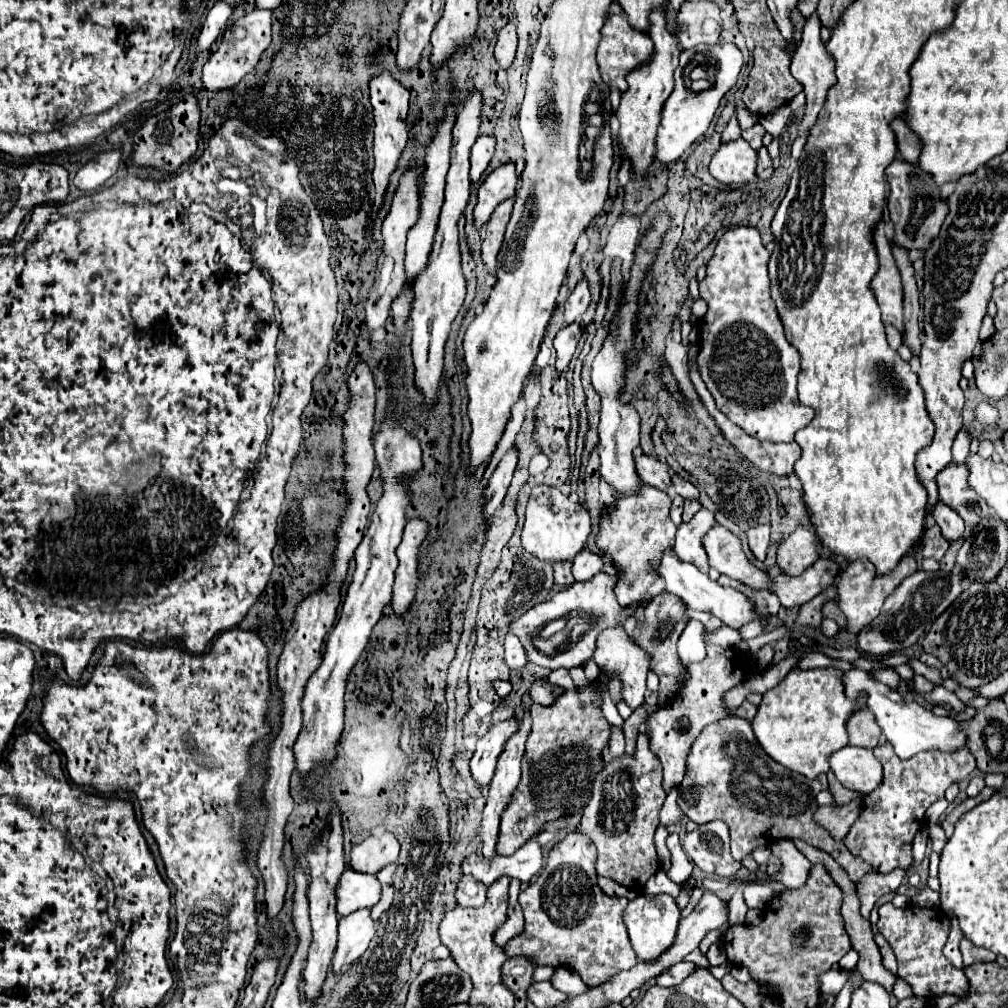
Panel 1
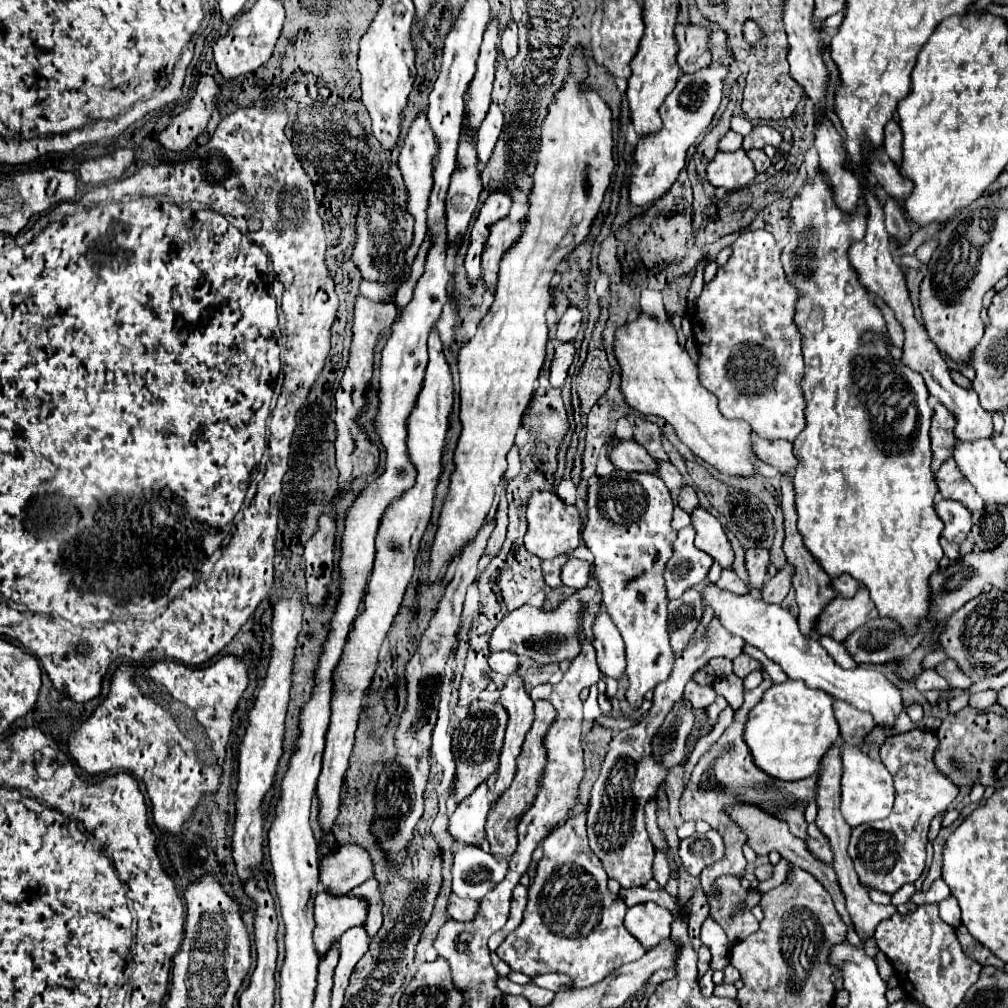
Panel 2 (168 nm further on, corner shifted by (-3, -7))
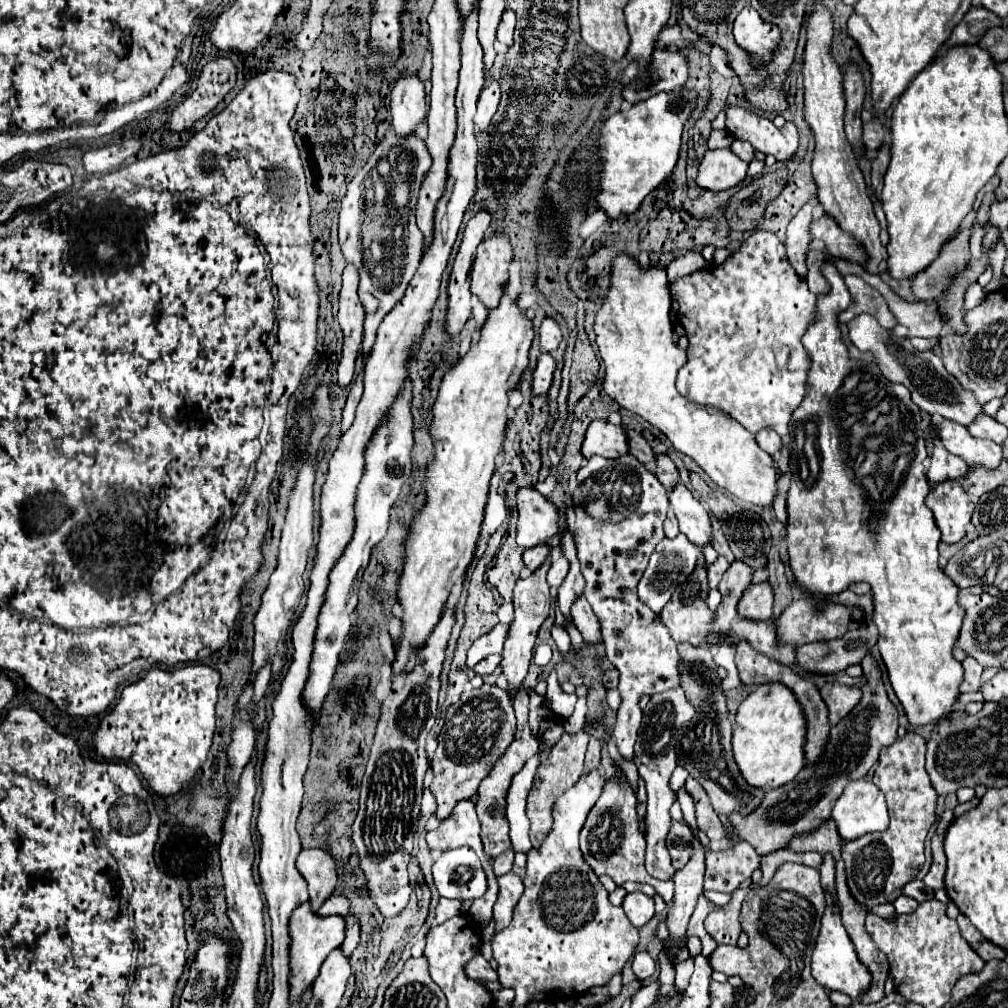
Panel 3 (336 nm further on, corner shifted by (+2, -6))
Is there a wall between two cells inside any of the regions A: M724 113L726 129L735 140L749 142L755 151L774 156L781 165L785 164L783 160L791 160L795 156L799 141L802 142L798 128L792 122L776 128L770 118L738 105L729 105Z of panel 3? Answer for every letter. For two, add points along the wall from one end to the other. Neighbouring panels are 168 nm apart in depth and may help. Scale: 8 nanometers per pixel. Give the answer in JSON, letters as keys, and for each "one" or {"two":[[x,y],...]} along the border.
{"A":"one"}

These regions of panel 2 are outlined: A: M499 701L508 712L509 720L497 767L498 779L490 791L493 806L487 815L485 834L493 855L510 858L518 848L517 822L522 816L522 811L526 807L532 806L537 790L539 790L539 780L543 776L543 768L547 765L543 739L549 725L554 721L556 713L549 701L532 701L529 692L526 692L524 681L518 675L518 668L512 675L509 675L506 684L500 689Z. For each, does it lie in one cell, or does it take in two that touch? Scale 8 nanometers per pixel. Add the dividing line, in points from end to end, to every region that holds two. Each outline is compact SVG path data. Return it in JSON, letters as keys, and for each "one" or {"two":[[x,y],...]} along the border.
{"A":{"two":[[533,701],[533,719],[515,759],[514,777],[494,802]]}}

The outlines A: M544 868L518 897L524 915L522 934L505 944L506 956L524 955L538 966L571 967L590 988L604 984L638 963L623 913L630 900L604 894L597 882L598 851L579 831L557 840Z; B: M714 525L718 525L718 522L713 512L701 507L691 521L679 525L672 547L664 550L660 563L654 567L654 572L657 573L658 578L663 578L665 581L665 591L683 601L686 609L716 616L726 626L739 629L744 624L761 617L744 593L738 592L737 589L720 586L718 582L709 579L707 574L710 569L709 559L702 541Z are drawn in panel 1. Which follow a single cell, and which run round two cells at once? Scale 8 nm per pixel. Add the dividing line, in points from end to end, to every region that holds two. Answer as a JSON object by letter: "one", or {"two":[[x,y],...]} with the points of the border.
{"A":"one","B":{"two":[[672,546],[672,550],[679,557],[706,573]]}}

